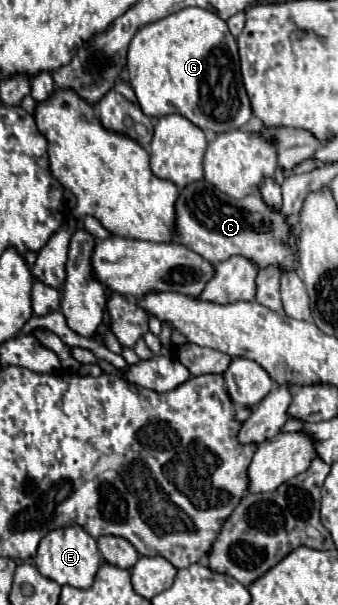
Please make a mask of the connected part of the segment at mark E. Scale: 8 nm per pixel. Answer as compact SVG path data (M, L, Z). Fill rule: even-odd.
M79 525L59 527L47 533L43 541L39 541L37 555L35 555L35 567L43 577L59 585L71 585L81 589L89 589L93 585L99 565L101 565L101 553L97 549L97 541Z

